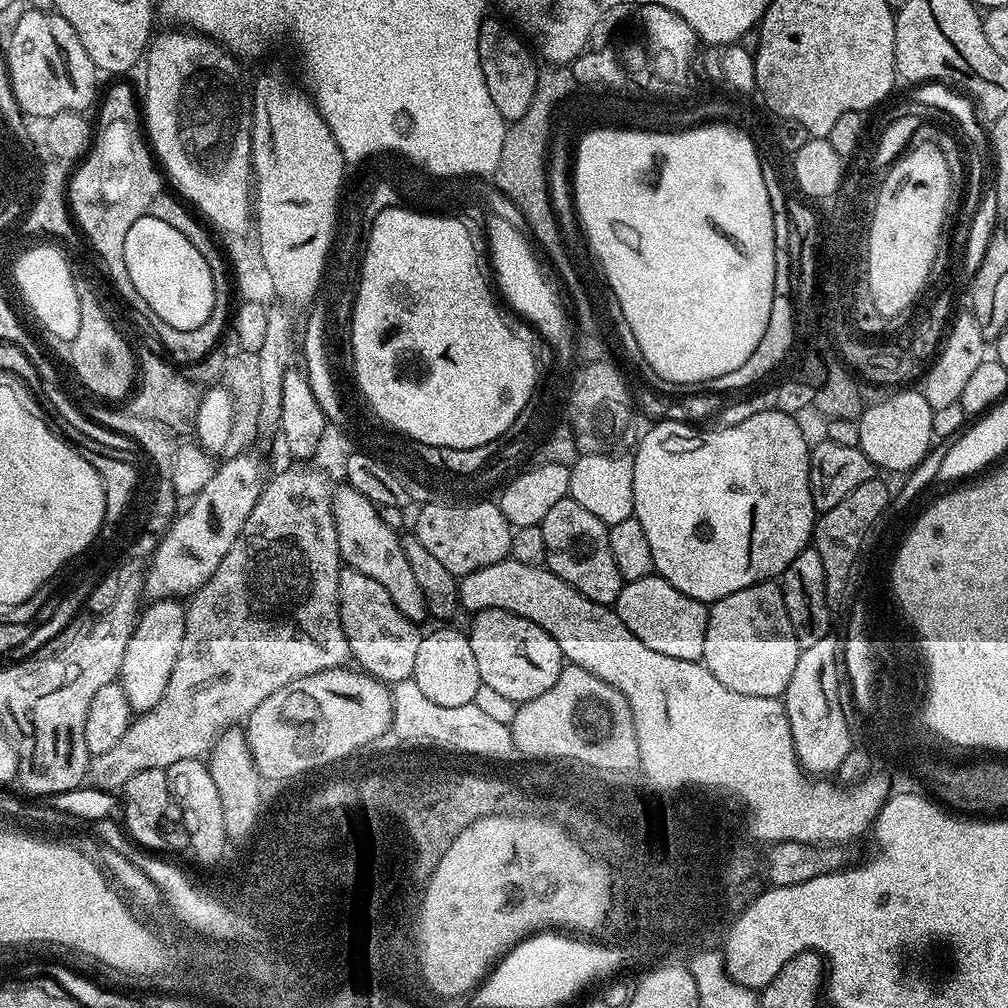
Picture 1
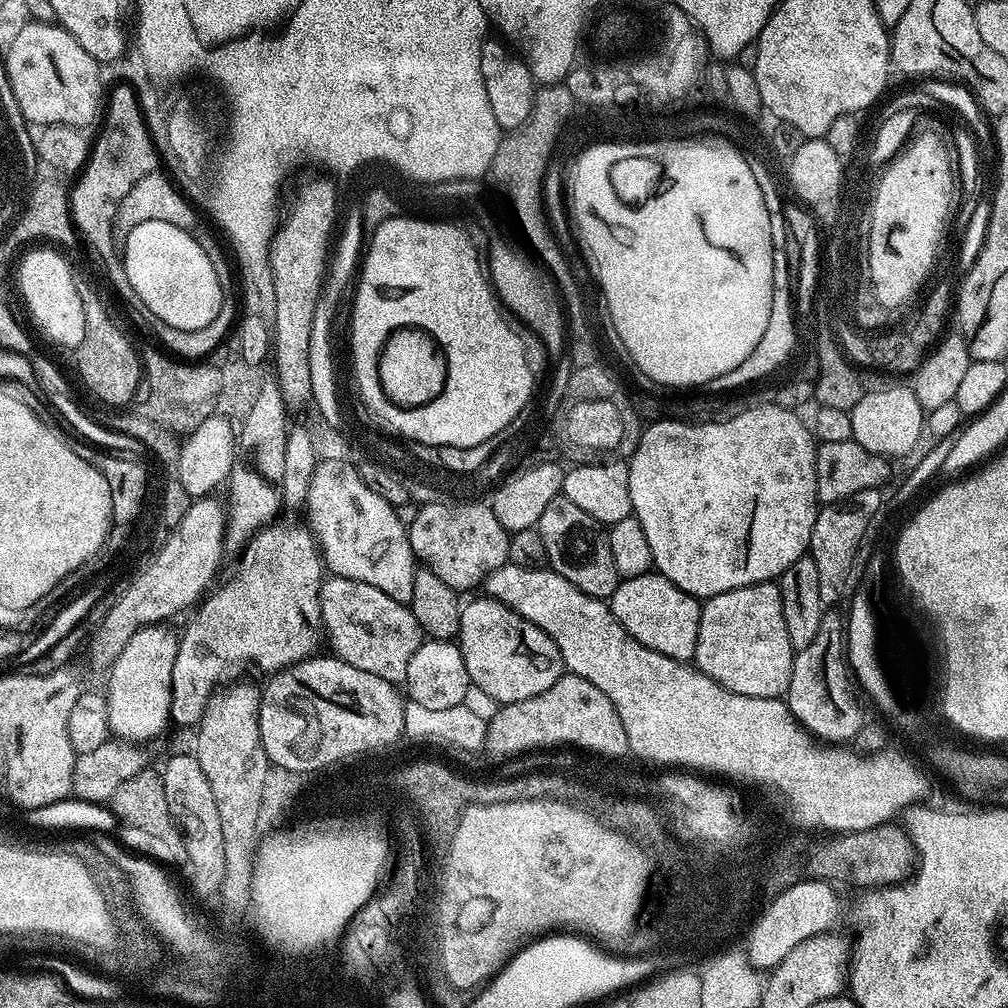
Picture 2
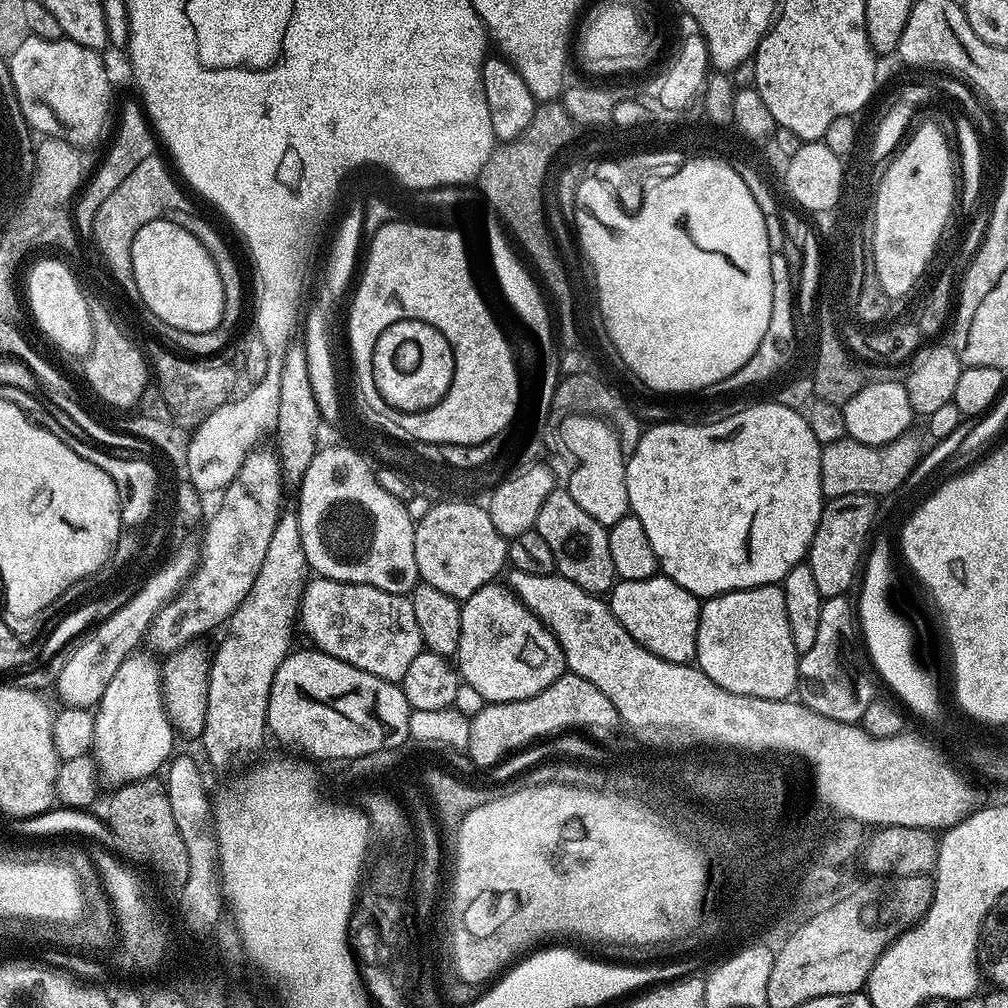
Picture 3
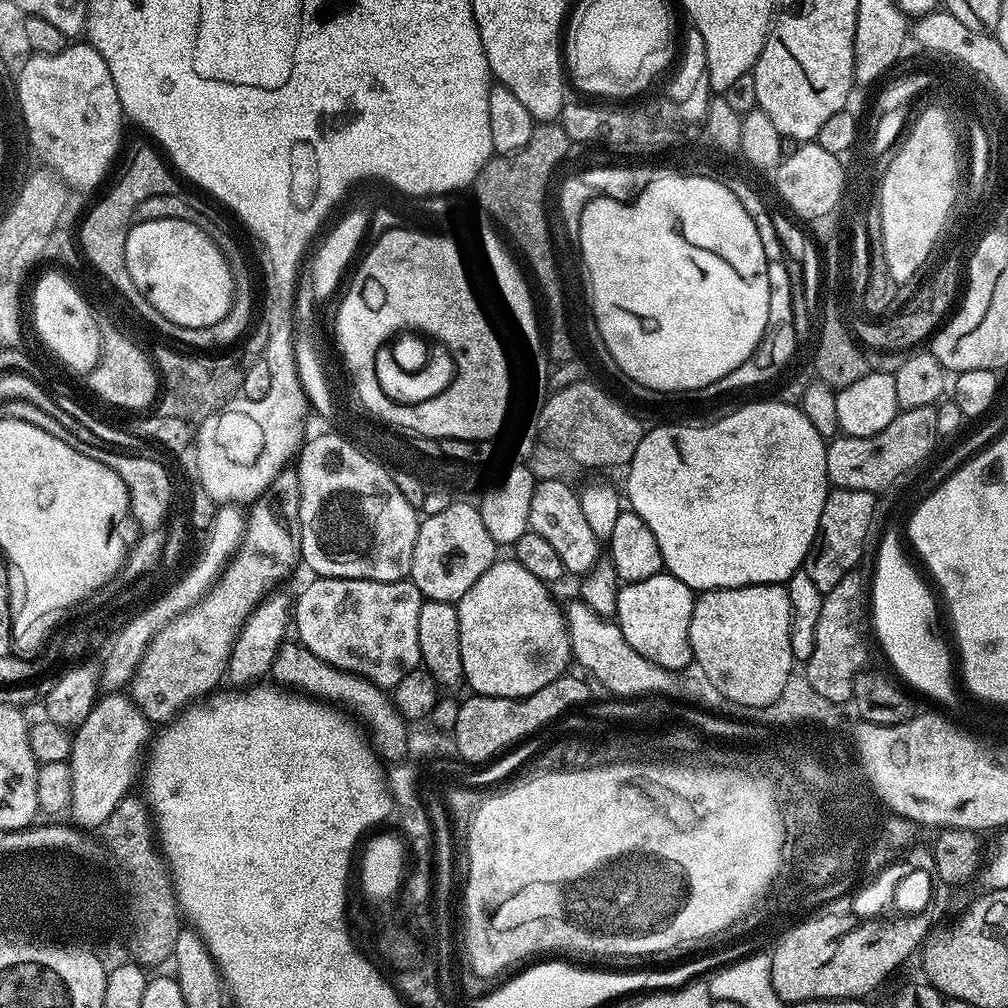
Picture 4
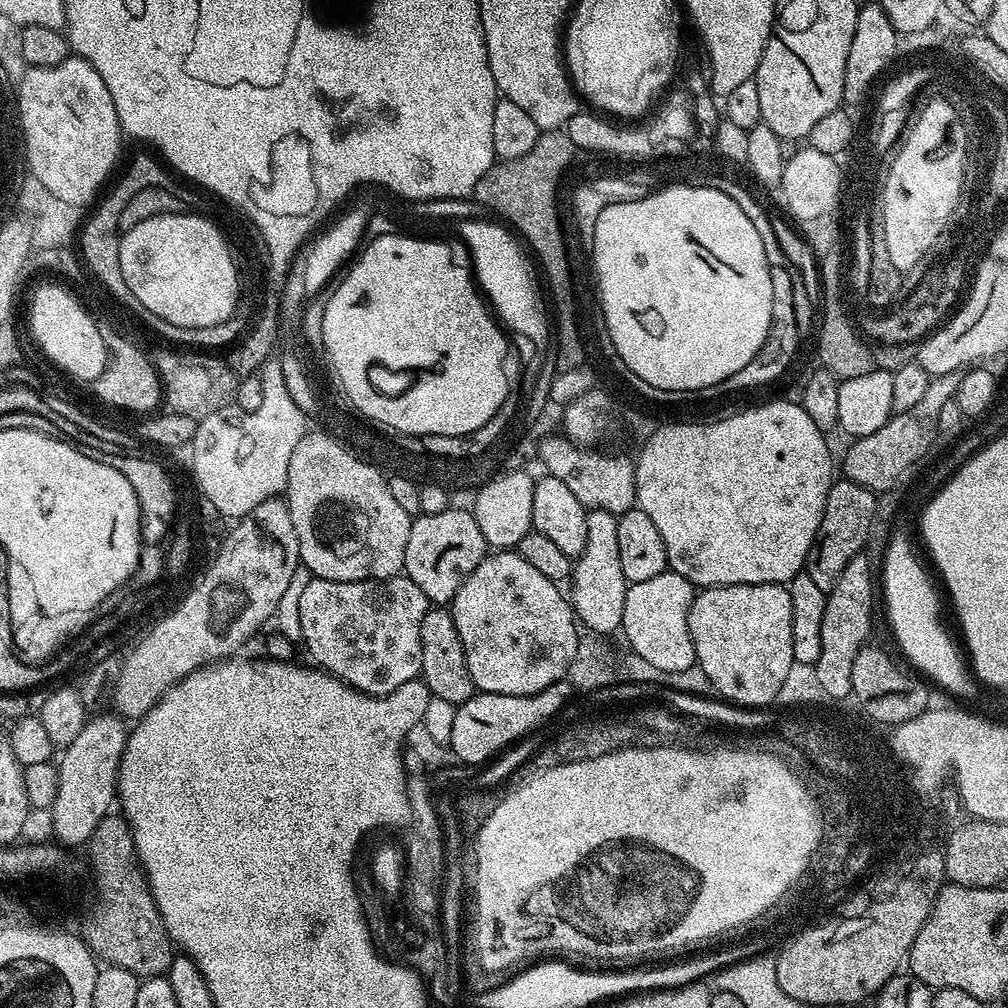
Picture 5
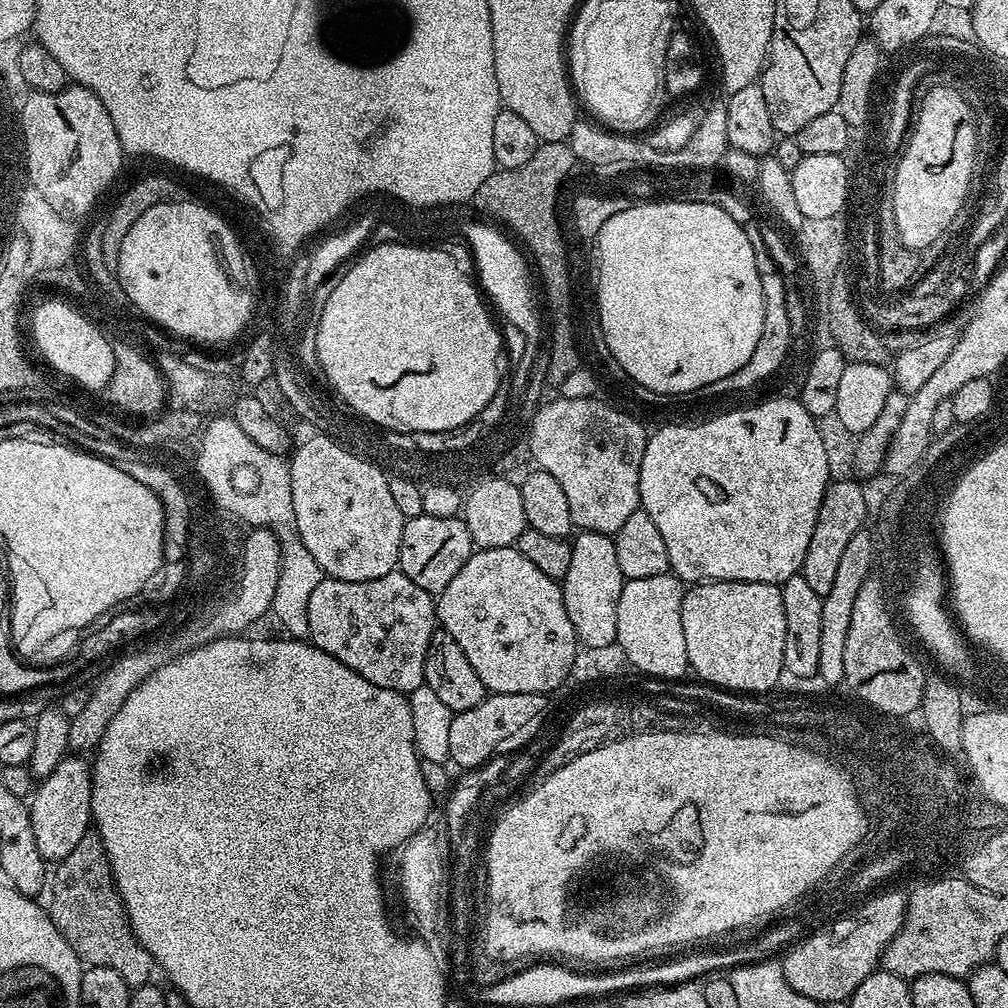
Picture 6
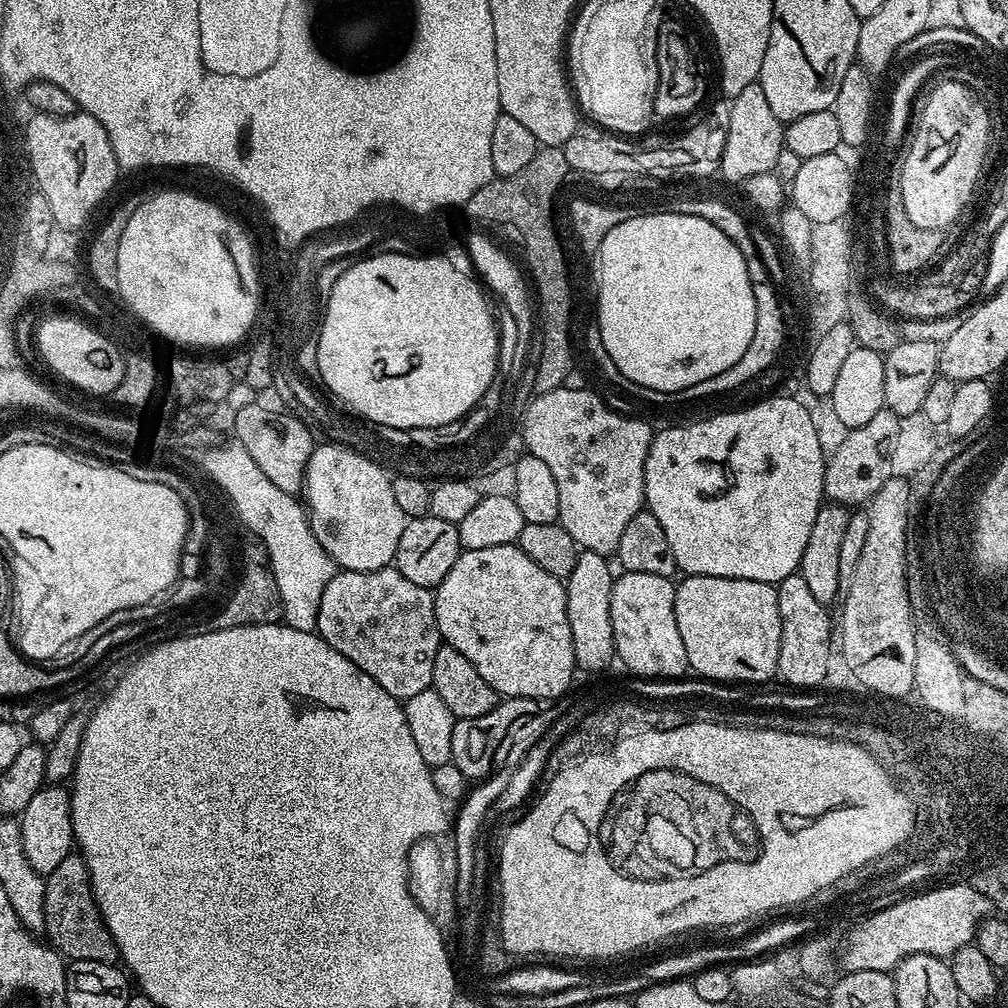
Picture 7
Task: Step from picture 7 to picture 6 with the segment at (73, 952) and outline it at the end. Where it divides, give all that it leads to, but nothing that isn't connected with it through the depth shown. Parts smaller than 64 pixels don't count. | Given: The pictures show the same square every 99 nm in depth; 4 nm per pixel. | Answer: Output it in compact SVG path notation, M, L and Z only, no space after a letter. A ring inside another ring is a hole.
M89 830L66 854L66 858L55 865L50 876L50 892L52 888L52 901L46 904L48 917L54 922L58 934L70 942L70 946L75 950L85 965L93 968L109 968L118 970L122 978L128 984L129 989L141 988L153 983L155 972L158 972L156 959L147 952L143 946L136 943L136 935L132 932L132 927L128 925L128 915L124 909L124 903L120 895L116 893L116 883L112 877L112 867L108 861L106 850L102 846L102 838L94 830Z

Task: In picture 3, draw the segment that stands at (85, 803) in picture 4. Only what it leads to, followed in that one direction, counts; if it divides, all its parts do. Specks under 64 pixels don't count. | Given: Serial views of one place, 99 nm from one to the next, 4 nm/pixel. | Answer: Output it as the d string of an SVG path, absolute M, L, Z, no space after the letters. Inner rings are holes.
M133 654L124 659L122 666L110 678L110 686L106 686L106 694L102 694L99 704L94 709L96 721L94 722L94 736L92 738L92 751L90 753L101 777L104 776L112 786L129 784L135 780L147 780L157 775L156 771L163 769L173 755L172 736L174 729L168 716L164 713L164 700L160 693L159 663L151 660L153 657Z

